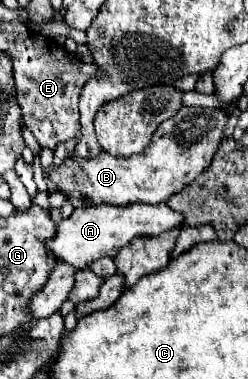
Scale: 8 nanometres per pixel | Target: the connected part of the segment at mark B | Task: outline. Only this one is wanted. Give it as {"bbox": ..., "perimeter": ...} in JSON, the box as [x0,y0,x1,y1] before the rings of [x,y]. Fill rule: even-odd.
{"bbox":[48,107,228,207],"perimeter":[[[182,107],[174,117],[156,129],[150,145],[140,155],[128,159],[100,153],[92,159],[68,157],[60,167],[50,167],[48,177],[54,181],[56,189],[68,197],[74,207],[80,207],[82,201],[100,205],[132,205],[132,203],[150,203],[158,205],[168,201],[174,193],[190,185],[212,161],[220,139],[224,137],[228,117],[220,117],[216,109],[202,107]],[[174,135],[180,135],[180,143]]]}

